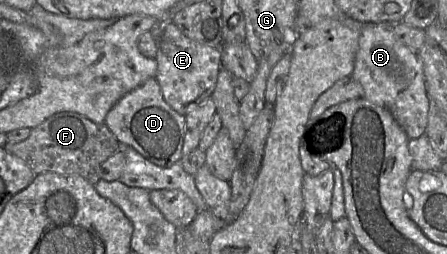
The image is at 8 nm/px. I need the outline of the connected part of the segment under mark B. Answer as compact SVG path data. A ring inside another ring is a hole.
M364 23L359 36L354 69L350 75L363 88L363 99L387 109L409 139L425 135L429 97L423 65L418 54L399 42L393 33L395 23Z

